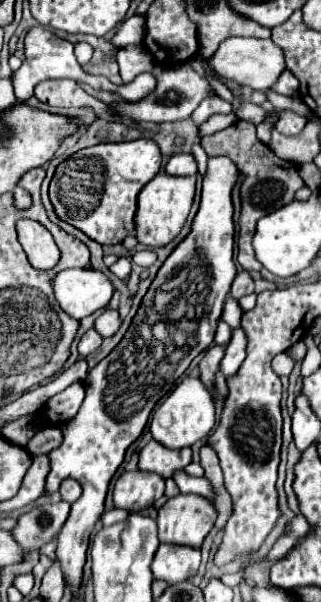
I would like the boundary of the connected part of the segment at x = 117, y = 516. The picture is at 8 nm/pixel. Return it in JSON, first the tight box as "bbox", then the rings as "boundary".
{"bbox":[101,508,129,526],"boundary":[[[113,508],[113,510],[107,510],[107,512],[103,514],[101,522],[103,522],[103,526],[113,526],[115,522],[121,522],[121,520],[125,520],[127,516],[129,516],[129,512],[119,510],[119,508]]]}

